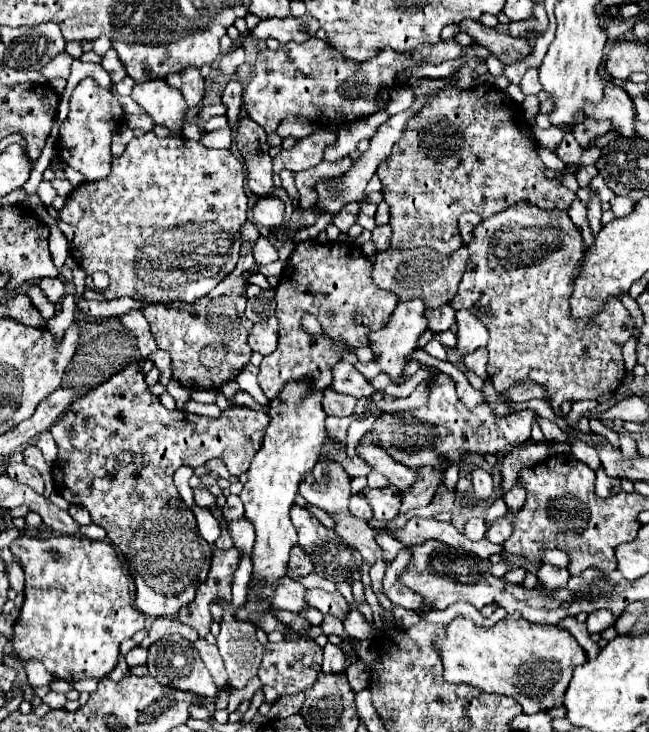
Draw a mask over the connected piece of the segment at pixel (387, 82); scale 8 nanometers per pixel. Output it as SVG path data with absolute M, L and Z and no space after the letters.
M310 38L306 42L286 42L278 50L258 52L252 80L244 88L244 106L252 120L256 120L266 134L276 132L286 116L312 118L320 124L350 124L386 108L394 88L394 76L406 68L414 70L422 62L412 60L410 54L400 54L384 48L372 60L350 60L340 56L324 40Z

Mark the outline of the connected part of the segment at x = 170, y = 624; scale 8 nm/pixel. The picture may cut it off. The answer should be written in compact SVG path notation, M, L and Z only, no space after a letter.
M158 618L152 624L152 628L148 630L148 636L144 638L144 642L140 646L150 648L150 644L154 644L158 640L166 640L166 638L180 638L180 640L196 642L198 634L196 634L196 630L182 624L178 618Z

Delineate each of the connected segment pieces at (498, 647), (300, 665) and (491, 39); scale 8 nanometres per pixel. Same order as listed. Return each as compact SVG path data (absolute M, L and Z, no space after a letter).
M516 612L494 626L478 626L470 618L456 616L452 624L446 624L444 638L434 638L434 648L440 654L446 682L464 682L484 692L512 696L520 702L524 714L562 706L574 668L586 660L582 646L568 630L528 622Z
M282 640L276 644L268 642L264 646L264 658L260 664L260 680L264 686L274 688L280 696L306 692L316 684L322 672L322 654L324 648L314 640Z
M472 18L458 22L456 28L466 32L476 44L488 48L504 64L516 62L532 52L532 46L524 38L512 38L508 34L500 34L498 30L486 28L478 20L472 20Z

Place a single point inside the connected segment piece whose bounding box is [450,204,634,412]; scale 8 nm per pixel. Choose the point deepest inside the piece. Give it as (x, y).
(522, 277)

